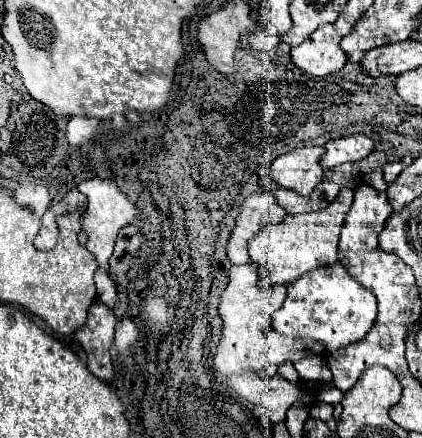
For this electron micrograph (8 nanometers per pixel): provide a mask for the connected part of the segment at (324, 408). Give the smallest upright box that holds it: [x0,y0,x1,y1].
[310,402,333,422]

